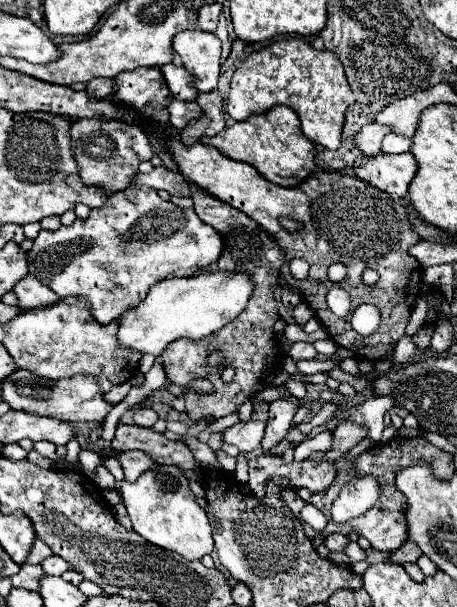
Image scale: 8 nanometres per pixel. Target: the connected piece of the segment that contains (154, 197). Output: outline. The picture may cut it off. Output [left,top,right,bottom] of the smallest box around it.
[27,185,223,323]

